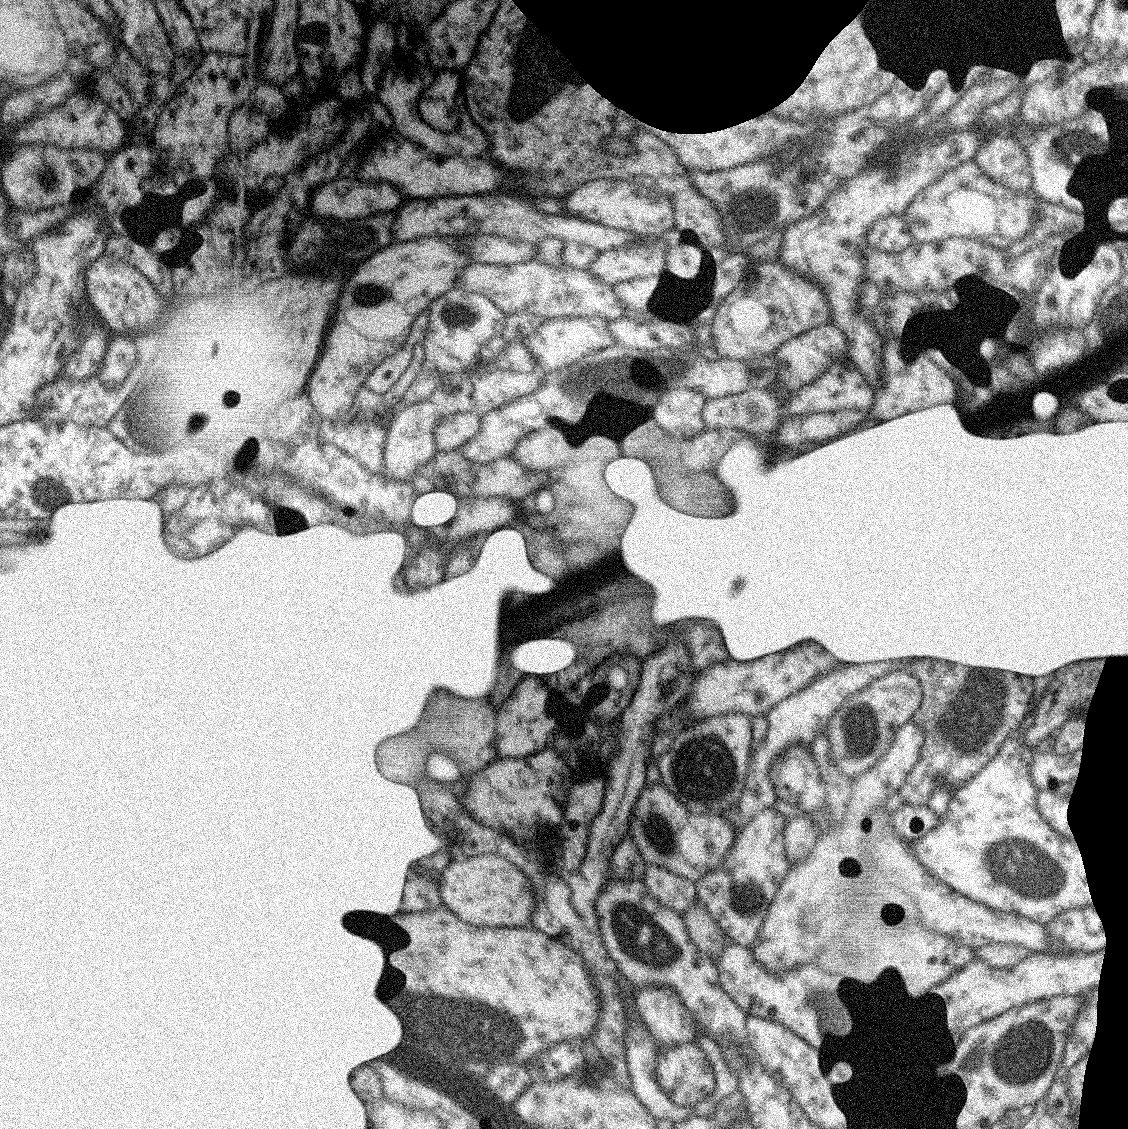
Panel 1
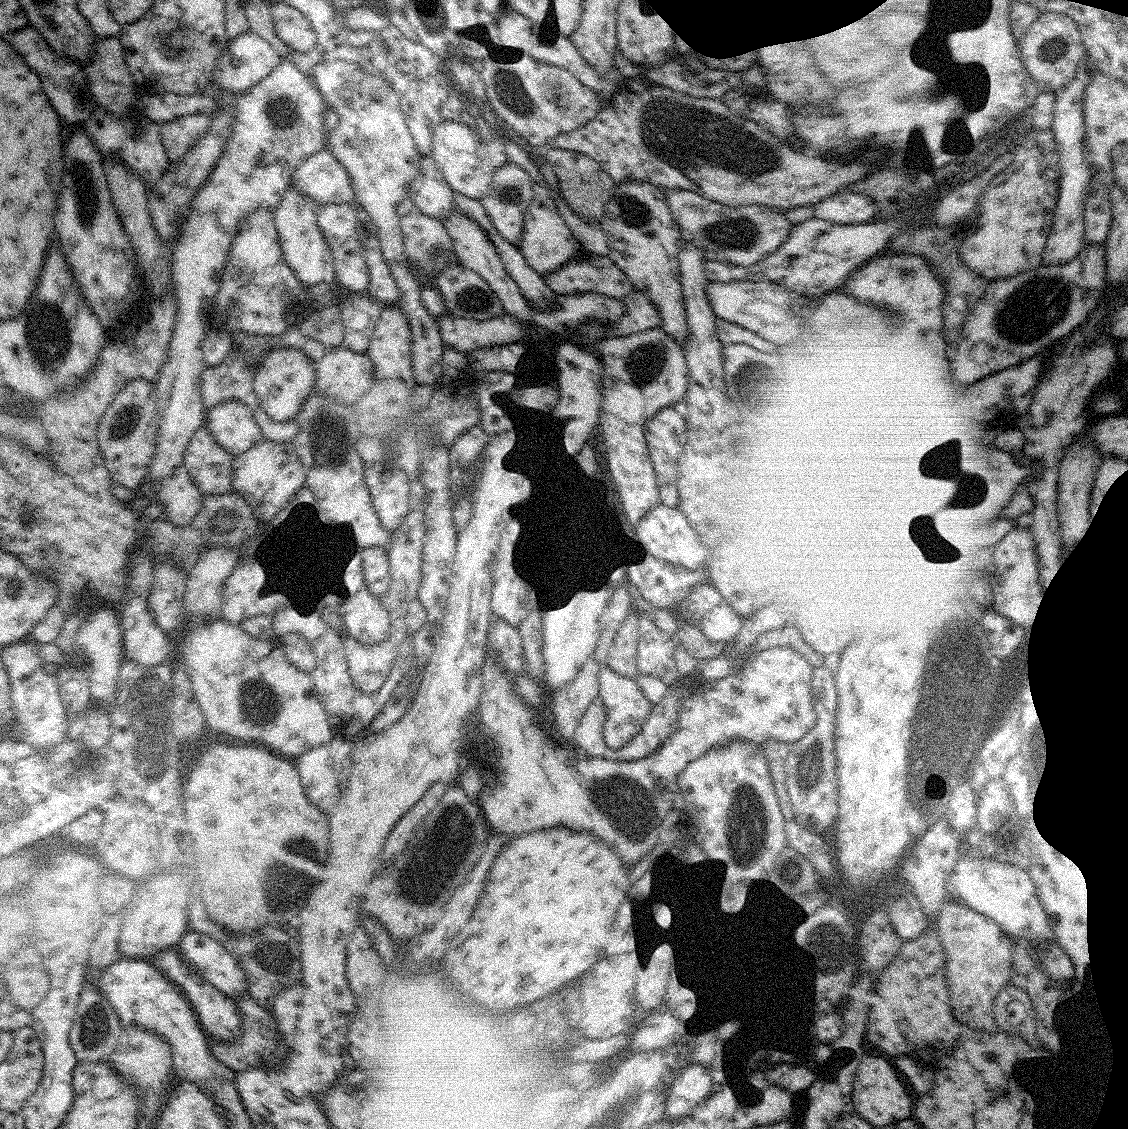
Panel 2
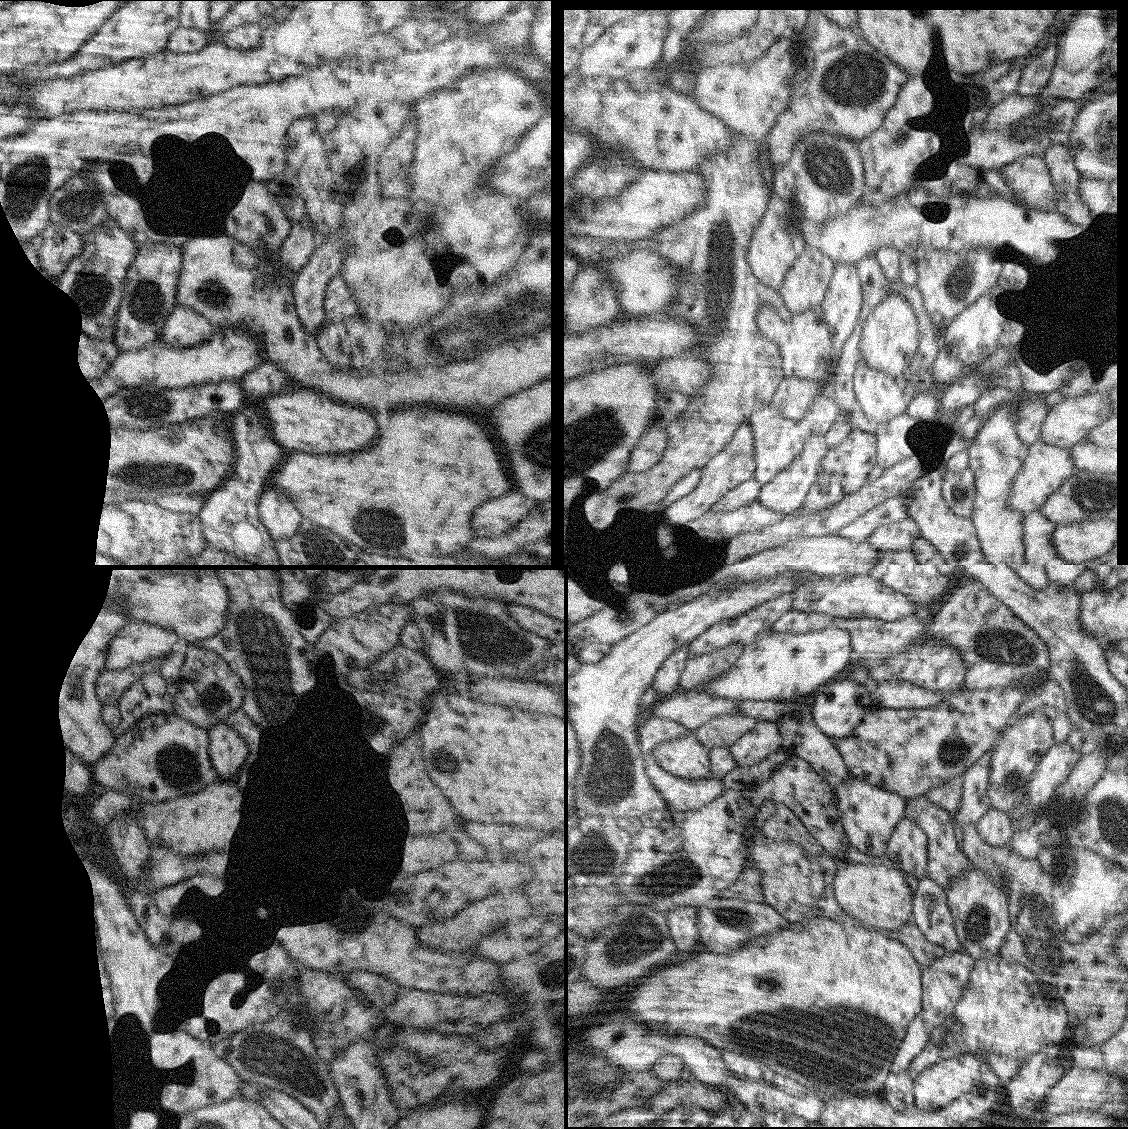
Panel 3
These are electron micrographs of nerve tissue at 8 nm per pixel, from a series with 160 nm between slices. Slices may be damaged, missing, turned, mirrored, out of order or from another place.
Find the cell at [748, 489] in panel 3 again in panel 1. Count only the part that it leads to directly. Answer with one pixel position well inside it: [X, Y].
[454, 432]

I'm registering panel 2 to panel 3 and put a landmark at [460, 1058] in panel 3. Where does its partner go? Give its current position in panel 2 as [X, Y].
[818, 1039]

